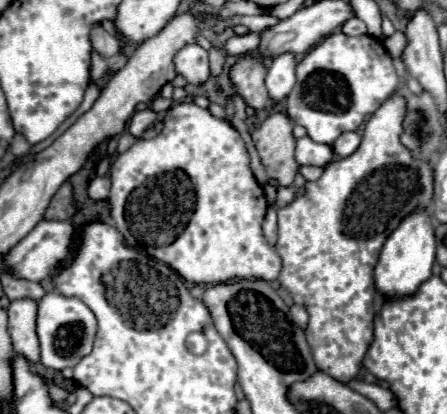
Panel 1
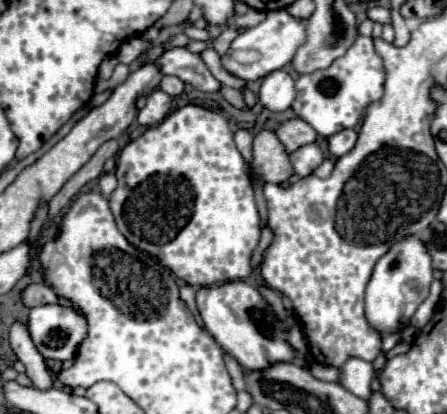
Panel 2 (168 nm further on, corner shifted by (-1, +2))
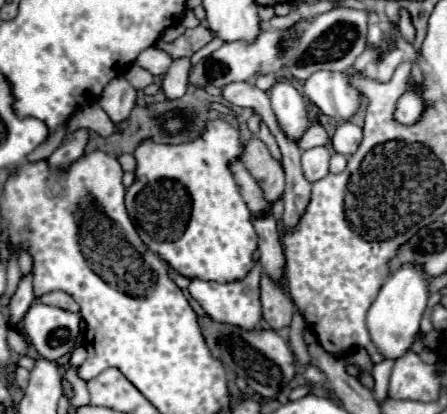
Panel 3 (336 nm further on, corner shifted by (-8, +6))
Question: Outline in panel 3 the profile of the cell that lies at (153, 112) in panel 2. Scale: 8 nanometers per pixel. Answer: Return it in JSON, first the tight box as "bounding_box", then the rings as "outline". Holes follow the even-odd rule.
{"bounding_box":[162,58,190,98],"outline":[[[176,58],[172,60],[164,80],[162,80],[162,90],[166,98],[180,98],[186,92],[188,86],[188,72],[190,72],[190,58]]]}

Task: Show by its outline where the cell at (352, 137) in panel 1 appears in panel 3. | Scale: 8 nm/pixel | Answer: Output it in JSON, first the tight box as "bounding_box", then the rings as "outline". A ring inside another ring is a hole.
{"bounding_box":[332,122,362,156],"outline":[[[344,122],[342,126],[338,126],[332,136],[332,148],[344,156],[354,154],[360,142],[362,142],[362,128],[354,126],[352,122]]]}

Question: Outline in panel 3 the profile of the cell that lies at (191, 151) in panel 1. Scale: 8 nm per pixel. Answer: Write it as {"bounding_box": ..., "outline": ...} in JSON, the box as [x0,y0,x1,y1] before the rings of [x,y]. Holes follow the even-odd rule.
{"bounding_box":[126,120,258,284],"outline":[[[212,120],[206,124],[206,132],[194,142],[166,146],[146,140],[134,154],[138,168],[136,182],[126,190],[126,210],[138,228],[142,242],[186,278],[204,278],[222,284],[236,282],[246,278],[254,266],[258,238],[250,222],[250,210],[230,172],[230,162],[240,158],[240,150],[238,130],[224,120]]]}

